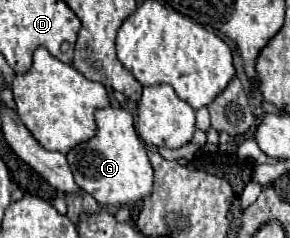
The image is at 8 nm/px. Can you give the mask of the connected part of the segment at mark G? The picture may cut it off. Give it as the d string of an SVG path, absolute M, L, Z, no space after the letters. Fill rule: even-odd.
M109 106L97 110L95 120L97 136L67 154L75 182L101 206L129 206L145 200L153 190L153 168L147 158L147 148L135 130L133 114Z

